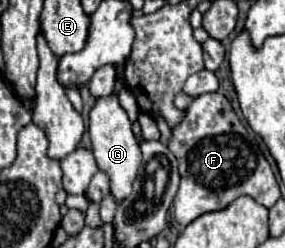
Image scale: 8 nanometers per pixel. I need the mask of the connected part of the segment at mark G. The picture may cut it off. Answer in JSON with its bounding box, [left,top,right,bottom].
[88,95,142,203]

